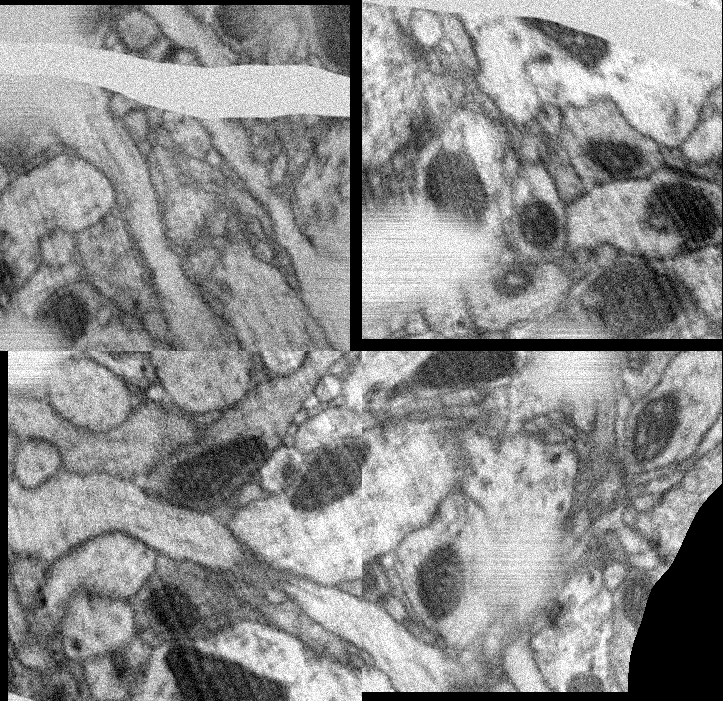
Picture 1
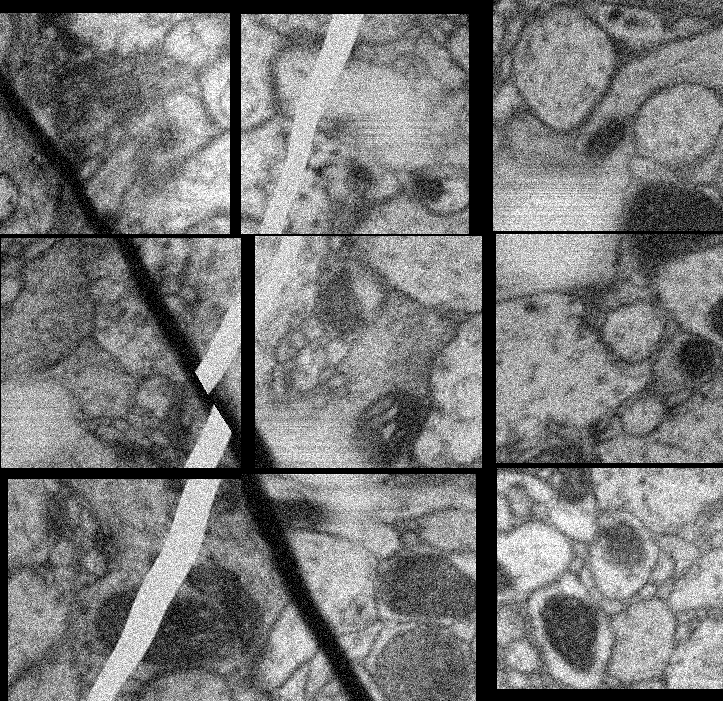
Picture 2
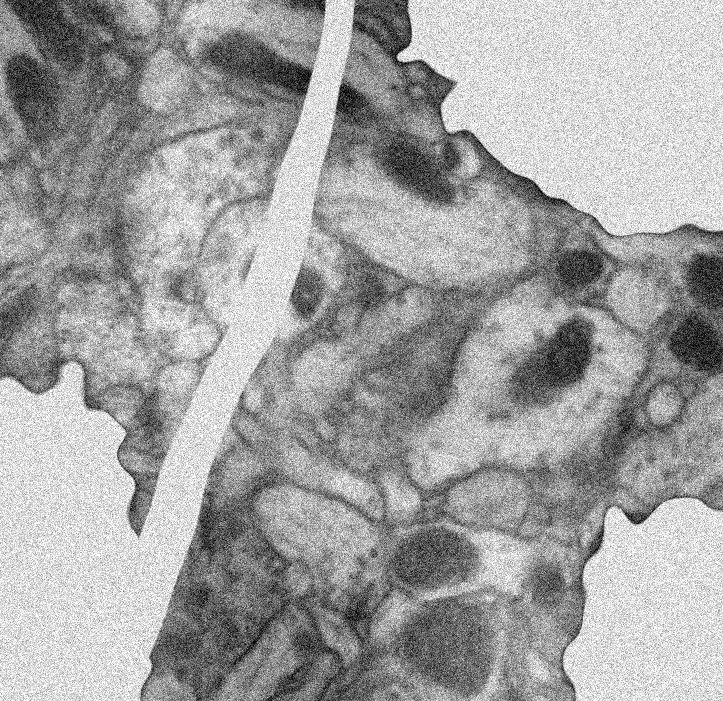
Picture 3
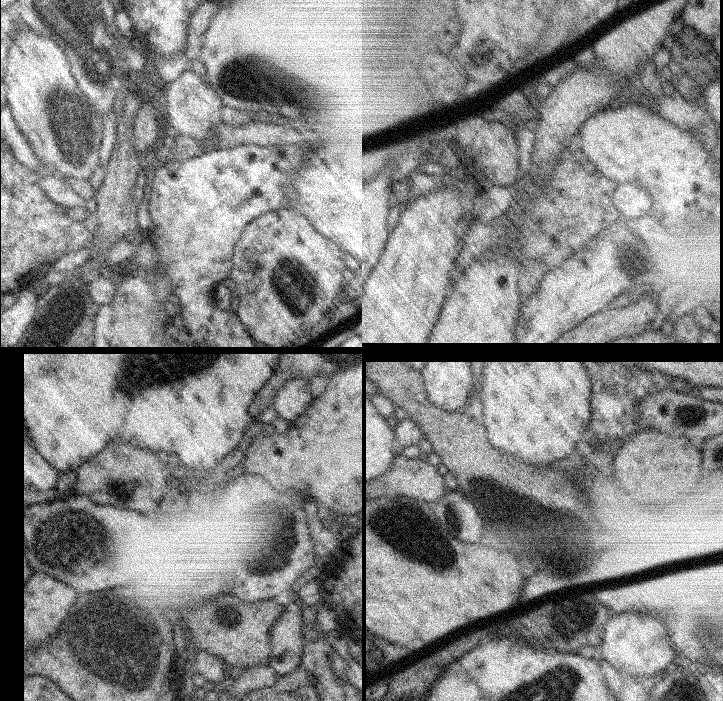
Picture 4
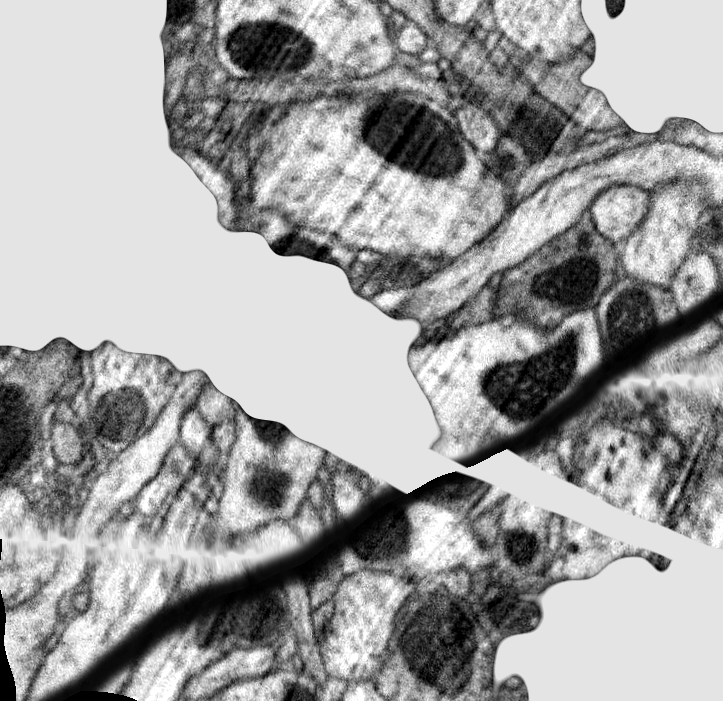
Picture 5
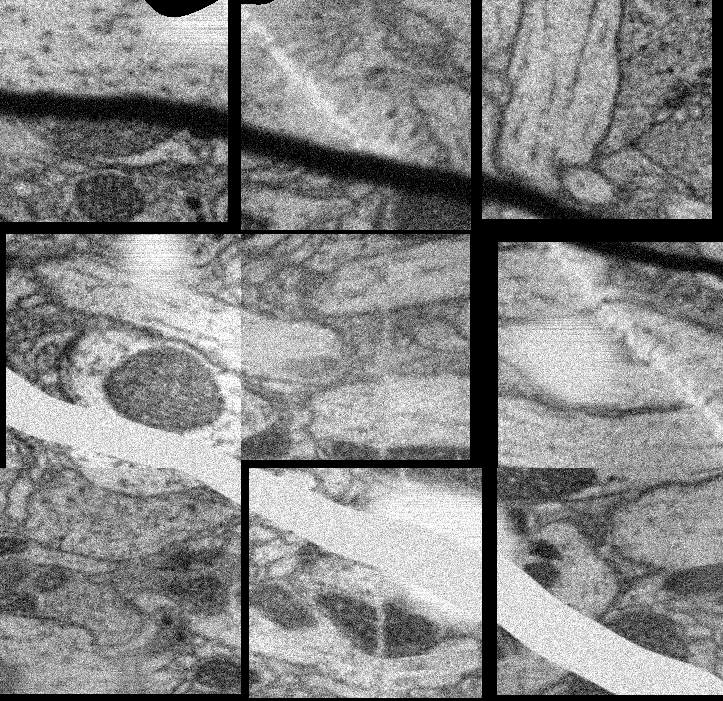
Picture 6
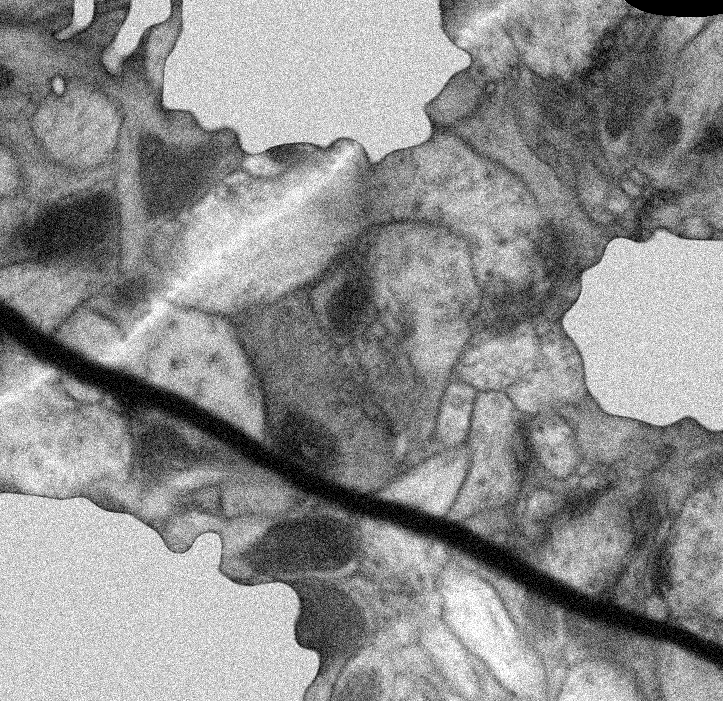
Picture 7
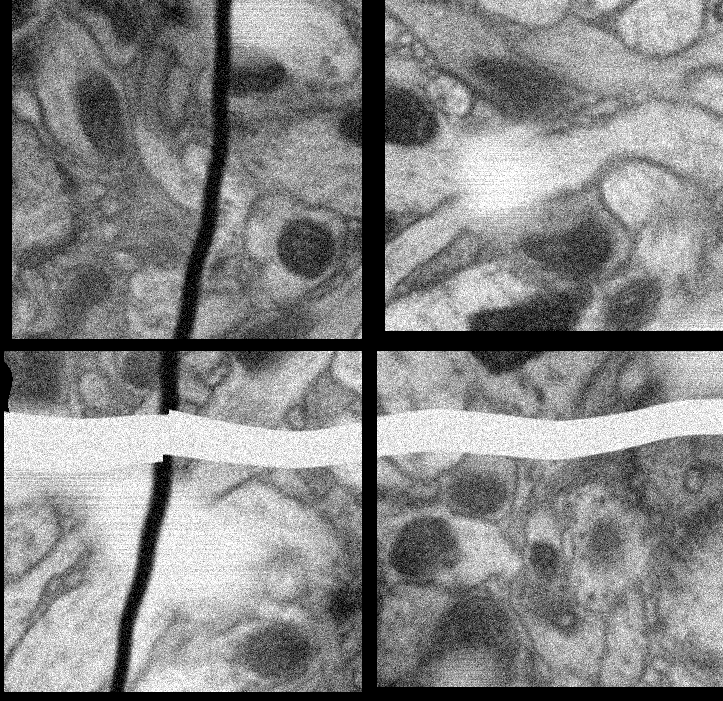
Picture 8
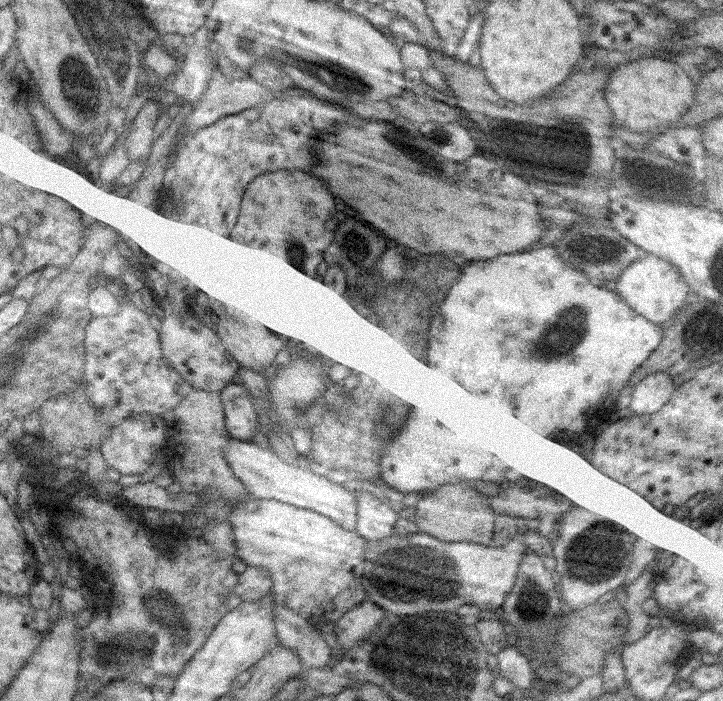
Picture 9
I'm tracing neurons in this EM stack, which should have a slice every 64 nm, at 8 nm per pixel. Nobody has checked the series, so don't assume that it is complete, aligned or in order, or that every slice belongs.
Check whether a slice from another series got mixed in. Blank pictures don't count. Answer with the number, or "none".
6

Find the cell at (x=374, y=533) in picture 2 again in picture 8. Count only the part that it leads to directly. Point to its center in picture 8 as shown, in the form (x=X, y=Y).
(x=353, y=469)

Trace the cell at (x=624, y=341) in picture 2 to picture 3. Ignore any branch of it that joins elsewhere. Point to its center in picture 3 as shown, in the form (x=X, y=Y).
(x=637, y=296)

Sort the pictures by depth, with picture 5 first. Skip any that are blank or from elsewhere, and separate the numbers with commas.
5, 8, 1, 4, 3, 9, 7, 2

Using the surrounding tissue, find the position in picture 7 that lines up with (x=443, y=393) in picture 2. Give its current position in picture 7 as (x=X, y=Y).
(x=252, y=424)

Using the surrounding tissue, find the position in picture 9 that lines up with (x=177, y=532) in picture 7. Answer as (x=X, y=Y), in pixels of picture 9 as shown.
(x=531, y=559)

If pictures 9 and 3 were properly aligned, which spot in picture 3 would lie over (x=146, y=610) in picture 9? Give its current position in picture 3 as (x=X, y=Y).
(x=185, y=605)

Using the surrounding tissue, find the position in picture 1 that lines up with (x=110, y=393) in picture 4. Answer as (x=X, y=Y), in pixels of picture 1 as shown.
(x=612, y=64)

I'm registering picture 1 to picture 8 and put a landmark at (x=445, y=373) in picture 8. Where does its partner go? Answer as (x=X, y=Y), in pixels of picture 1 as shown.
(x=638, y=82)

